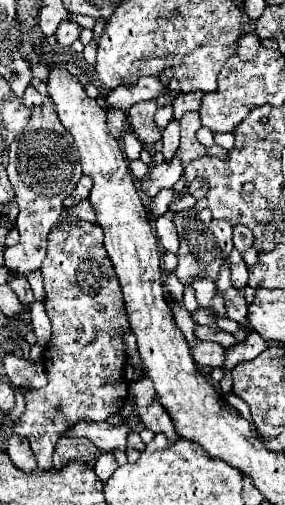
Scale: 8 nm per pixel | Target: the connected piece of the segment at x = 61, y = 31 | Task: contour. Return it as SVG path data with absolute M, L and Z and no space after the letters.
M63 20L55 32L55 38L57 38L57 44L61 46L71 46L75 40L79 40L79 30L81 26L69 22L69 20Z

